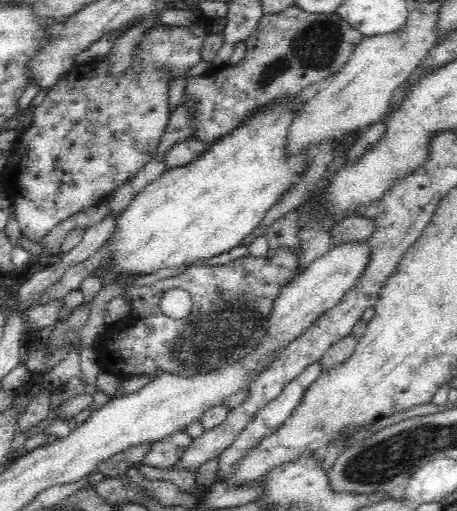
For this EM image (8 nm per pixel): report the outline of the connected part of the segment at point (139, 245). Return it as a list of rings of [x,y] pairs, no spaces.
[[[295,98],[284,102],[278,100],[272,108],[248,118],[242,126],[212,142],[212,147],[198,159],[178,168],[167,169],[158,179],[146,185],[113,224],[110,272],[118,276],[134,276],[154,274],[162,268],[186,268],[195,260],[212,258],[240,245],[261,224],[266,212],[281,199],[282,194],[298,183],[305,174],[304,166],[313,159],[311,150],[304,150],[292,158],[284,156],[285,133],[288,132],[295,109]]]

